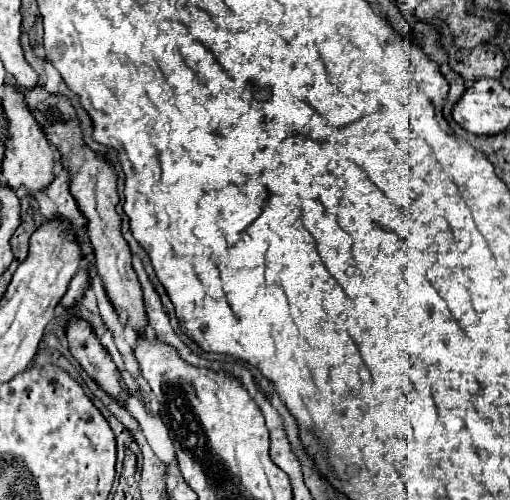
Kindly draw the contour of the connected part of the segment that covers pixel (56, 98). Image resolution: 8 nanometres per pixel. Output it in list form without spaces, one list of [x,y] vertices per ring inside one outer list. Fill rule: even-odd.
[[[18,86],[18,90],[22,90],[28,110],[34,112],[34,120],[38,122],[38,126],[42,126],[50,144],[54,144],[54,148],[60,152],[62,166],[66,166],[66,170],[68,170],[70,194],[74,196],[80,212],[88,220],[86,234],[94,248],[96,268],[98,268],[98,274],[102,276],[102,282],[104,282],[110,302],[118,308],[124,308],[128,312],[130,326],[142,334],[148,326],[148,320],[146,320],[144,302],[142,302],[142,288],[140,288],[136,272],[130,264],[130,248],[128,248],[128,242],[120,234],[120,216],[116,214],[116,204],[120,198],[116,192],[118,176],[116,176],[114,168],[102,154],[90,150],[84,144],[80,118],[76,114],[72,102],[64,94],[48,94],[44,86],[34,86],[34,90],[26,90],[26,88]]]

